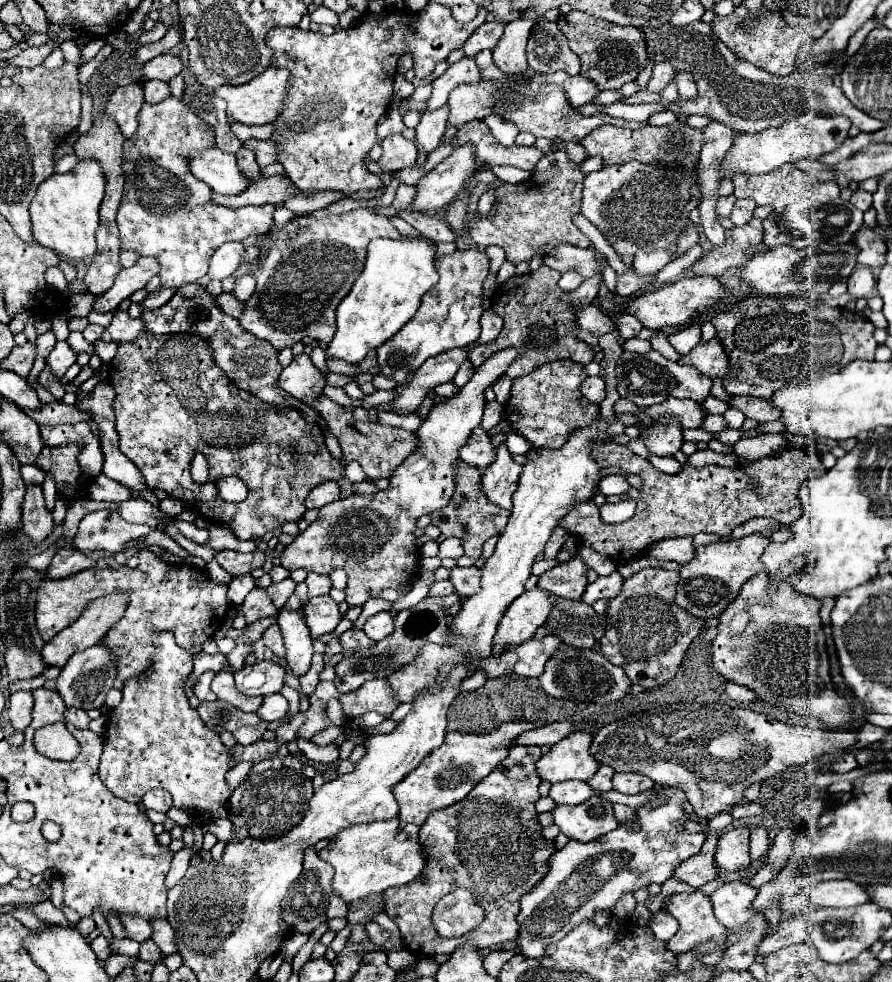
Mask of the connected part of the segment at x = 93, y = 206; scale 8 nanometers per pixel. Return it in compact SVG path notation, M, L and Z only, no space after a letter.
M79 161L69 173L53 173L37 189L31 201L33 237L39 245L53 249L65 259L85 259L95 253L95 231L99 227L99 205L105 193L105 177L97 161Z

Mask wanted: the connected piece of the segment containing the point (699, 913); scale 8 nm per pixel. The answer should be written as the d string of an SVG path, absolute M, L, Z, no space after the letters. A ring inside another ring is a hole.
M699 889L675 895L665 909L679 921L679 931L667 943L673 953L689 953L699 943L707 941L717 945L725 943L727 929L715 919L711 899Z

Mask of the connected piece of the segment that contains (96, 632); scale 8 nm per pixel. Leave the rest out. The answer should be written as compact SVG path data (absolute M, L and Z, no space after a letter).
M117 591L117 593L109 593L109 595L105 595L105 597L99 597L99 599L91 601L91 605L83 609L81 617L79 617L75 623L71 623L67 629L63 629L55 639L51 639L51 641L45 645L45 649L43 649L43 659L45 659L49 665L61 665L61 667L63 667L73 653L83 651L83 649L95 645L95 641L101 641L103 635L123 617L127 603L129 603L129 595L127 595L127 593L119 593L119 591Z

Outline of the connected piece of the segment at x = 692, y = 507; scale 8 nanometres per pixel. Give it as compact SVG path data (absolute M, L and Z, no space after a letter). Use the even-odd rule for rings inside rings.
M595 441L591 445L591 457L601 469L621 467L627 473L635 473L641 477L639 497L635 499L635 515L623 523L603 523L599 517L599 507L593 503L593 499L589 499L575 503L573 509L559 521L559 525L573 537L577 537L581 545L585 543L587 547L611 557L617 563L627 563L633 557L641 557L651 543L661 539L693 537L697 533L715 533L719 537L729 537L737 525L753 517L771 517L779 523L789 525L801 515L797 491L801 481L809 477L809 471L813 467L807 459L807 451L801 447L789 447L779 455L757 459L747 471L727 469L719 465L693 467L685 463L675 475L657 471L647 459L631 453L627 445L617 445L613 441ZM751 477L759 481L759 487L755 491L745 489L745 483Z

